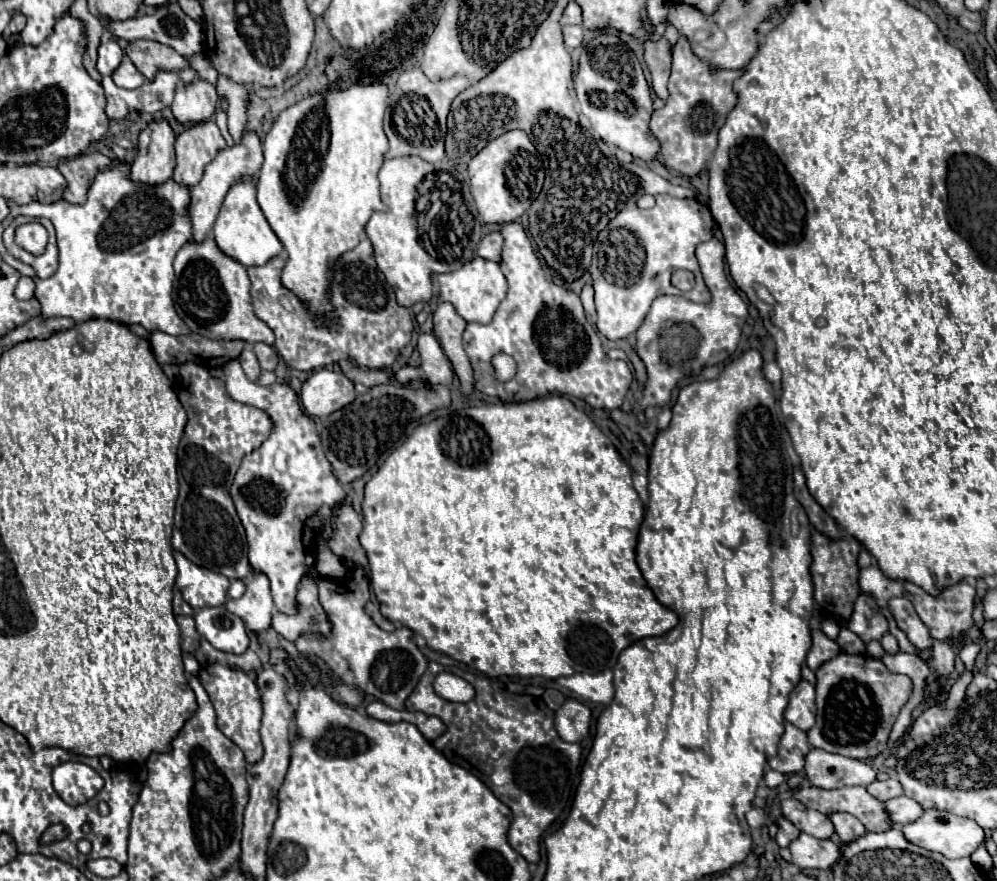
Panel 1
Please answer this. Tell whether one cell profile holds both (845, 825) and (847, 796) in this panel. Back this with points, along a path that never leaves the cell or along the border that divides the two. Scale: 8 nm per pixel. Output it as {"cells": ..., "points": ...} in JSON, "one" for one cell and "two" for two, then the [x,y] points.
{"cells":"two","points":[[830,816],[832,813],[841,812],[854,815],[856,819],[859,819],[862,822],[862,825],[864,825],[864,827],[867,829],[867,832]]}

